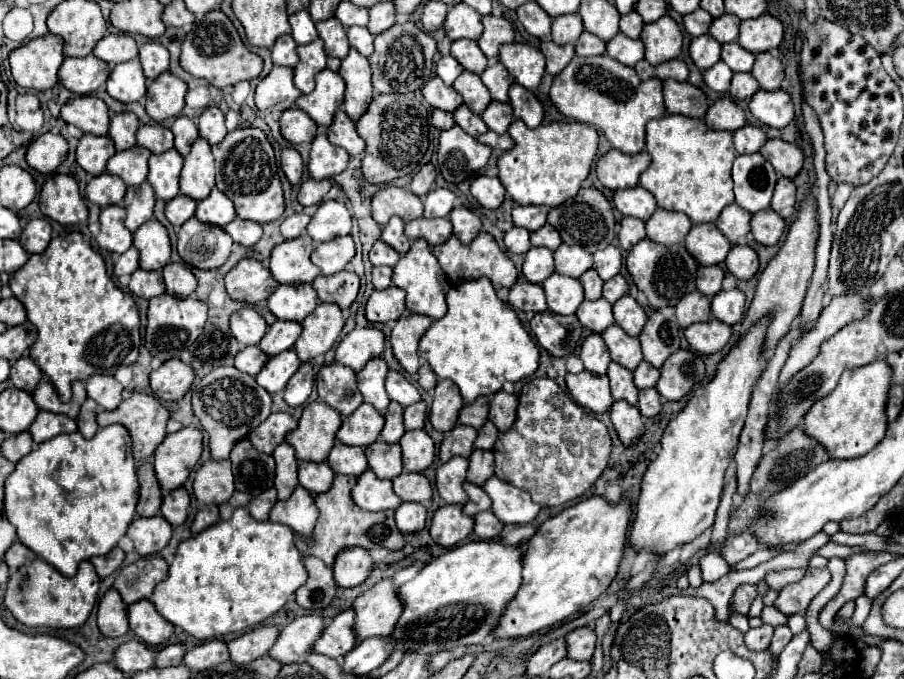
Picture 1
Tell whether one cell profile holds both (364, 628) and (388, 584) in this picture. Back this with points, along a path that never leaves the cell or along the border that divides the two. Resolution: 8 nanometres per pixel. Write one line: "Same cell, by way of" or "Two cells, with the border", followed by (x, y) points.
Same cell, by way of (382, 606)

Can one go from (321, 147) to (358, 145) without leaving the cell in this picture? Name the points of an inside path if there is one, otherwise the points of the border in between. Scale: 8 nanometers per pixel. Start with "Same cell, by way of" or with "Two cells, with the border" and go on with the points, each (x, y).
Two cells, with the border (324, 129), (330, 143), (343, 147), (343, 150), (346, 150), (350, 156)

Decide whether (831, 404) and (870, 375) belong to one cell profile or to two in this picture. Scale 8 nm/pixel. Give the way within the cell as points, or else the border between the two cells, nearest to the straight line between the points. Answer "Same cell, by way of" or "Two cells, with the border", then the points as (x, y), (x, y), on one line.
Same cell, by way of (850, 389)

